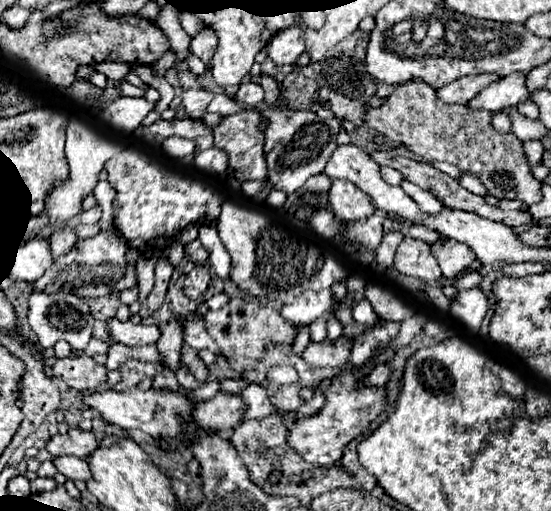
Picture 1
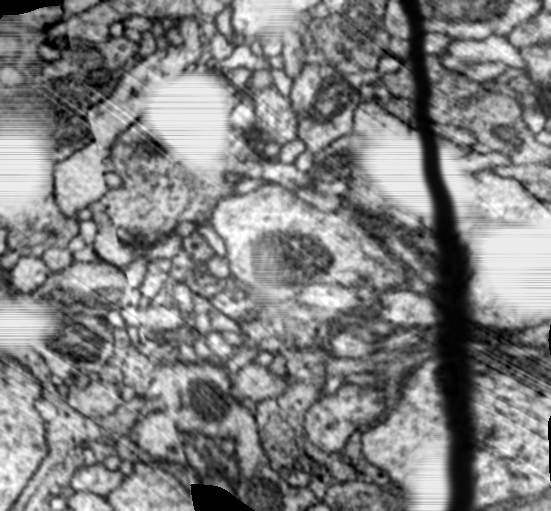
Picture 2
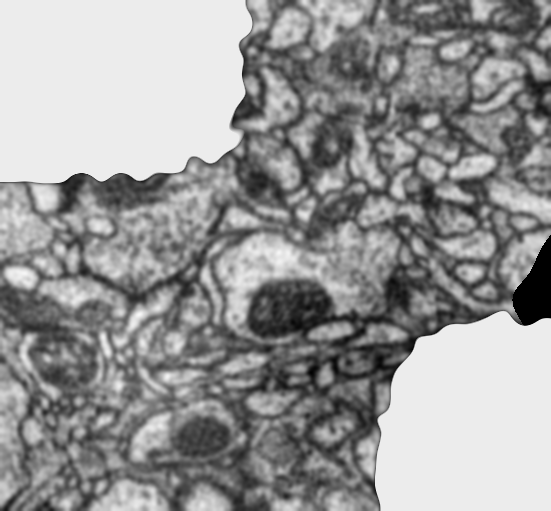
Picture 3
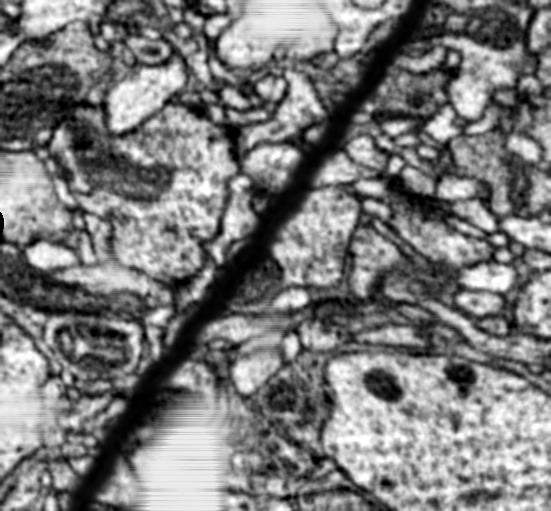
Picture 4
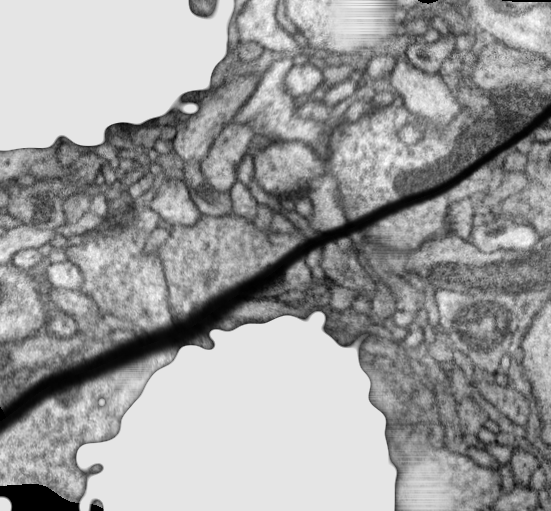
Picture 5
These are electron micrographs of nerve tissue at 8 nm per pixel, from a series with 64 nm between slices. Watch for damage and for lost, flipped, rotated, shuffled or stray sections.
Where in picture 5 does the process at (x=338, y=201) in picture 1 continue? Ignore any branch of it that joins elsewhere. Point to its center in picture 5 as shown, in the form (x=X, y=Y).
(x=172, y=202)

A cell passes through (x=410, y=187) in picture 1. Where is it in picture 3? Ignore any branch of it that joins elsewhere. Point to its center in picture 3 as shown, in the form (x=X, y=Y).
(x=431, y=170)

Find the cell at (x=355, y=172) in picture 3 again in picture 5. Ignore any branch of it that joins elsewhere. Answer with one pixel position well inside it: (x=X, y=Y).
(x=194, y=138)

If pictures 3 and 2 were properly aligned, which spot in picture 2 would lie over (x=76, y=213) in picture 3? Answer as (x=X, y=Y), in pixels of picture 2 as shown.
(x=95, y=202)

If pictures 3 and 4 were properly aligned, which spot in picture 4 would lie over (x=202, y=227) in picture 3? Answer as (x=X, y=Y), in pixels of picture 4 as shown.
(x=211, y=232)

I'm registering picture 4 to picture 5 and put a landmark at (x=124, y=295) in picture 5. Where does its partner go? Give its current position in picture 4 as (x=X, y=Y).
(x=411, y=274)

